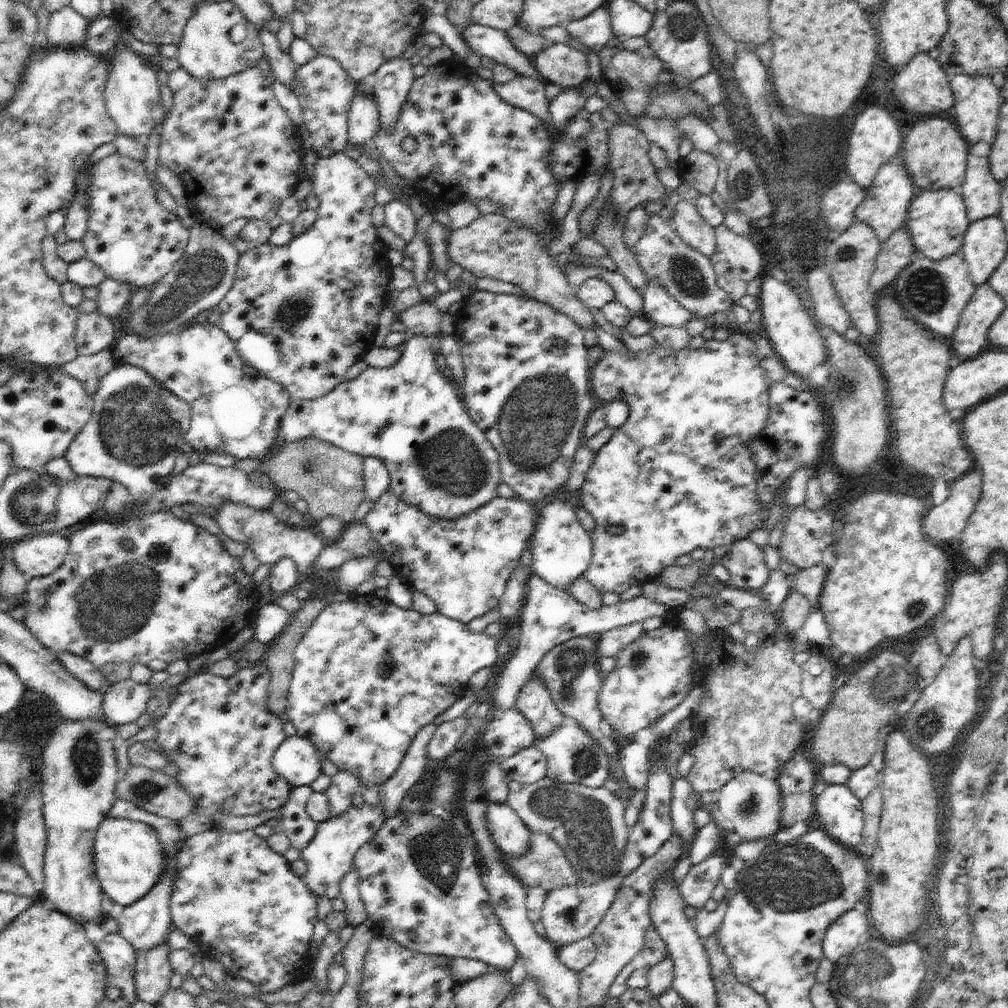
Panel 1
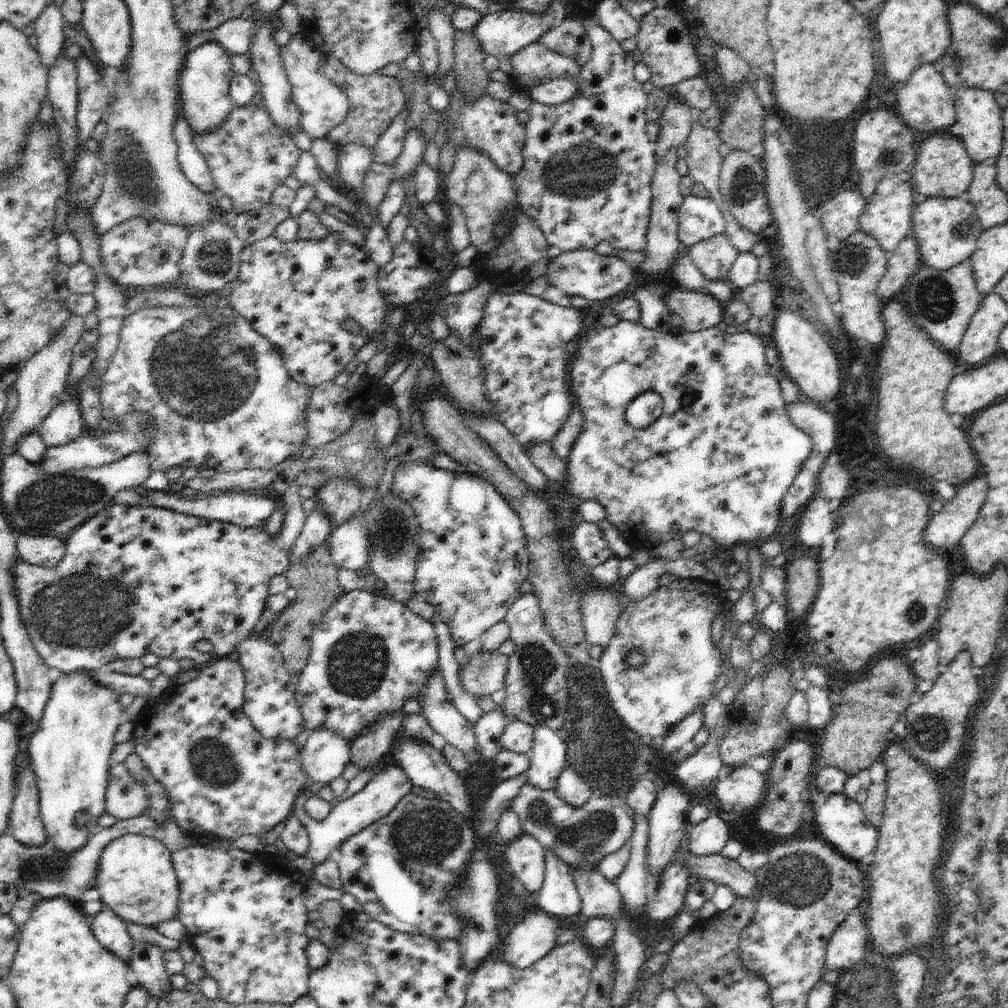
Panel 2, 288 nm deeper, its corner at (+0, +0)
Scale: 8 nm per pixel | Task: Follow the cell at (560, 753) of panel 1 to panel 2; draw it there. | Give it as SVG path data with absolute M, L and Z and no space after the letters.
M567 764L563 766L563 772L557 778L555 794L557 794L557 798L561 798L565 804L569 804L573 808L581 808L581 804L593 796L587 782Z

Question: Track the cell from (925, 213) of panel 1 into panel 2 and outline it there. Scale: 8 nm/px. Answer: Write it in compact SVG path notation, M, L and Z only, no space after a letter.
M927 198L915 206L909 236L917 240L921 264L945 272L971 258L981 232L983 228L975 216L975 208L965 198Z

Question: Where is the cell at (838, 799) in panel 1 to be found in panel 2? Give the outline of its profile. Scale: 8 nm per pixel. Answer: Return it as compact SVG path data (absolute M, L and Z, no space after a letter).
M843 792L839 796L831 794L821 808L815 808L815 822L819 826L823 840L829 846L833 846L833 850L837 850L841 856L845 856L847 860L851 860L855 864L859 864L865 854L875 852L875 848L877 848L879 830L873 828L871 824L867 824L861 804L855 800L849 800Z

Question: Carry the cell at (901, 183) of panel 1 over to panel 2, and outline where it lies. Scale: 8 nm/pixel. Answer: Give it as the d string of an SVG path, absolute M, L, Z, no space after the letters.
M897 176L891 178L883 178L873 196L867 200L867 208L863 208L861 216L859 216L859 230L867 232L871 238L877 240L879 248L883 248L885 252L893 252L901 240L905 240L909 236L911 230L911 216L915 212L915 192L913 192L913 184L911 182L901 182Z

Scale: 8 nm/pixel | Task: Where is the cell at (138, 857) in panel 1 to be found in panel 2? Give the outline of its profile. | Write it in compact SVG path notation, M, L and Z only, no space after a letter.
M129 834L113 840L103 852L97 876L97 890L107 910L117 912L129 924L147 928L155 928L175 918L179 910L179 878L171 860L173 856L159 838Z

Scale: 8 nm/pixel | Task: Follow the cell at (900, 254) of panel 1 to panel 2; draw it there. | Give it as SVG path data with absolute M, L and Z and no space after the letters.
M907 236L905 240L899 242L899 246L891 252L887 264L885 264L885 274L877 284L877 296L881 302L889 302L905 284L907 278L915 276L917 270L921 268L921 254L917 248L917 240Z

